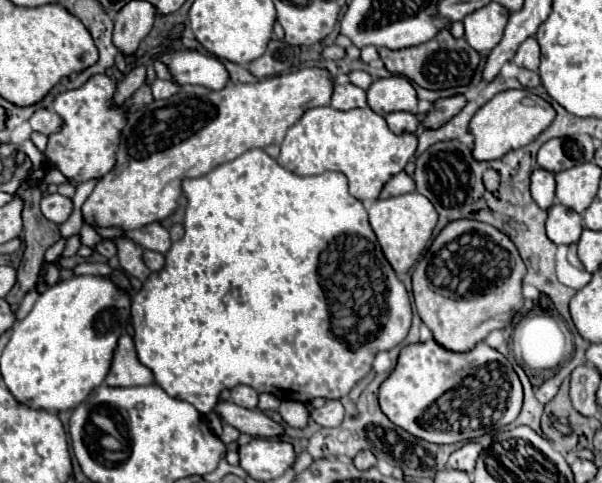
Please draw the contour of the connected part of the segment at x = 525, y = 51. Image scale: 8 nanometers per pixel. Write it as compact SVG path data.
M529 37L527 41L523 41L513 57L513 63L517 67L525 67L529 71L537 71L539 67L539 45L535 41L535 37Z

